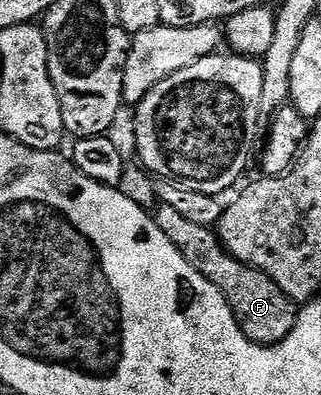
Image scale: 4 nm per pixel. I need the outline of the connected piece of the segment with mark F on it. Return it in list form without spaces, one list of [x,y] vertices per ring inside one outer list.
[[[164,204],[154,210],[153,216],[161,231],[165,231],[165,235],[173,243],[173,247],[181,251],[183,258],[201,276],[209,279],[209,283],[213,283],[213,287],[217,287],[221,295],[225,295],[241,331],[250,341],[276,343],[284,341],[289,331],[293,331],[297,316],[296,302],[290,301],[285,291],[281,291],[281,287],[277,287],[277,283],[269,279],[269,275],[241,263],[227,252],[214,228],[206,229],[201,227],[201,223],[184,219],[178,211],[173,211],[173,207]]]

